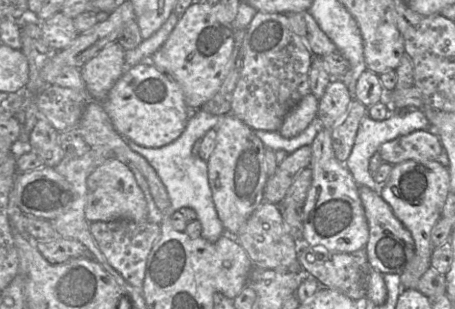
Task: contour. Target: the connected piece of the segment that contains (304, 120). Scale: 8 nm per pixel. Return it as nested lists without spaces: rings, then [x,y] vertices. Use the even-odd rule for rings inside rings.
[[[309,93],[289,112],[278,131],[290,139],[302,133],[318,115],[319,100]]]

